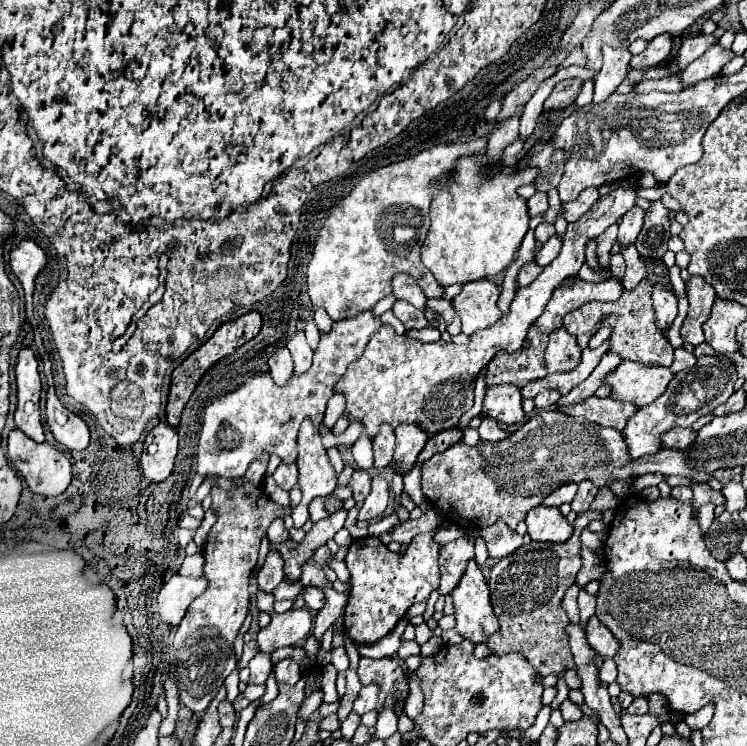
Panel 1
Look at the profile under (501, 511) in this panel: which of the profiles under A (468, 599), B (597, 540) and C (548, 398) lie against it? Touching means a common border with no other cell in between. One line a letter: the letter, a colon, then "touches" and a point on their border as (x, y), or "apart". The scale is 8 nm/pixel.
A: apart
B: apart
C: touches (547, 408)

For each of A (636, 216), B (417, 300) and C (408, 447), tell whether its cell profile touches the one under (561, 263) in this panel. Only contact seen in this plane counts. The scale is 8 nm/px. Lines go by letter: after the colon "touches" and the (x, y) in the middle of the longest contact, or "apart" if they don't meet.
A: touches (628, 211)
B: apart
C: touches (414, 424)

